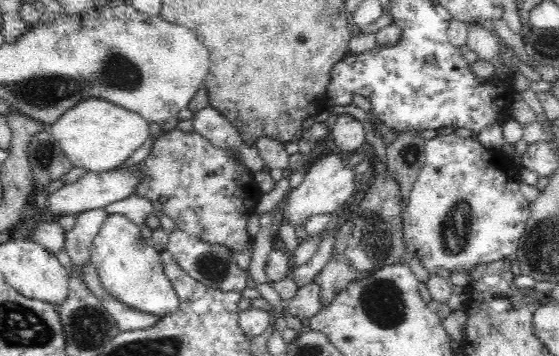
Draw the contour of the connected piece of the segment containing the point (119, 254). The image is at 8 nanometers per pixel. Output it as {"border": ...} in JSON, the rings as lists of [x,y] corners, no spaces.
{"border":[[[110,214],[105,218],[98,235],[93,239],[89,254],[90,261],[93,267],[96,268],[96,272],[98,272],[101,284],[106,288],[106,291],[112,294],[114,299],[120,301],[121,304],[160,317],[168,315],[178,309],[180,300],[171,281],[166,277],[162,269],[160,252],[148,245],[140,234],[139,226],[130,221],[125,215]]]}

